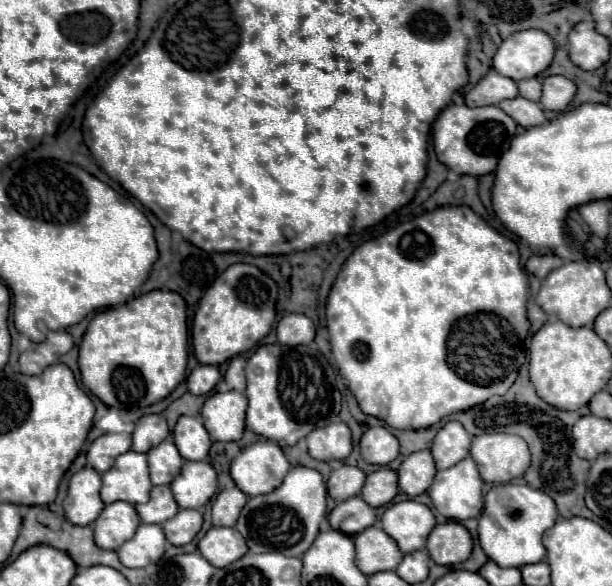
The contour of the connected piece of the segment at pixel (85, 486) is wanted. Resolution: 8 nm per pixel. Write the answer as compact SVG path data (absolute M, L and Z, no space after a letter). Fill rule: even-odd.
M89 465L77 471L69 481L69 493L63 501L65 517L73 525L89 525L93 523L105 503L99 497L101 475Z

